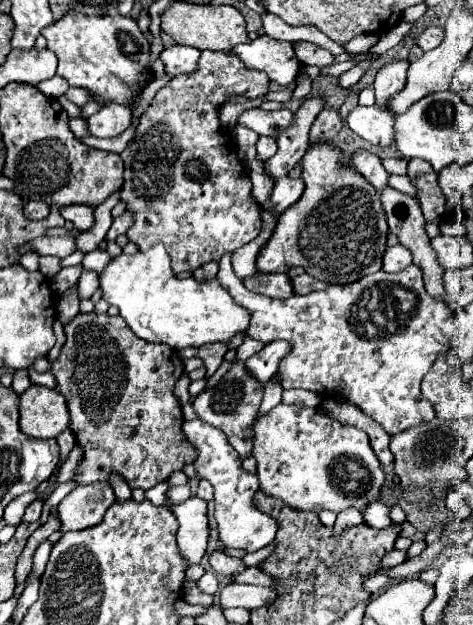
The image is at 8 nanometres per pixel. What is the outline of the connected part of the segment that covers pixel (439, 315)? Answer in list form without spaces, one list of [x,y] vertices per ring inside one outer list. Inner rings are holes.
[[[232,252],[222,256],[218,282],[232,294],[234,300],[238,300],[238,304],[248,308],[248,336],[264,344],[270,344],[274,340],[286,340],[290,344],[290,352],[286,354],[286,358],[280,360],[278,366],[284,388],[304,388],[318,392],[320,396],[344,398],[356,404],[366,416],[376,420],[390,436],[436,418],[432,404],[420,392],[420,382],[424,374],[432,368],[434,358],[446,352],[452,342],[450,338],[454,328],[454,312],[444,300],[434,300],[432,296],[426,296],[422,270],[416,264],[410,264],[396,274],[386,274],[384,270],[380,270],[364,276],[364,280],[358,280],[354,284],[332,284],[324,290],[304,296],[294,294],[288,300],[274,300],[250,292],[234,274],[230,260]],[[380,284],[398,284],[406,290],[416,292],[418,300],[416,306],[410,310],[410,316],[398,314],[398,310],[392,306],[394,302],[384,302],[388,300],[388,296],[382,294]],[[362,286],[370,286],[368,292],[362,292]],[[306,302],[316,302],[314,312],[308,318]],[[374,306],[384,306],[384,316],[386,308],[392,308],[390,316],[386,316],[386,324],[380,324],[380,328],[390,330],[390,334],[368,336],[360,330],[360,326],[364,328],[364,322],[374,316],[368,314],[374,312]],[[312,324],[316,324],[316,330],[306,332],[306,326]],[[306,336],[314,336],[316,340],[308,340]]]

